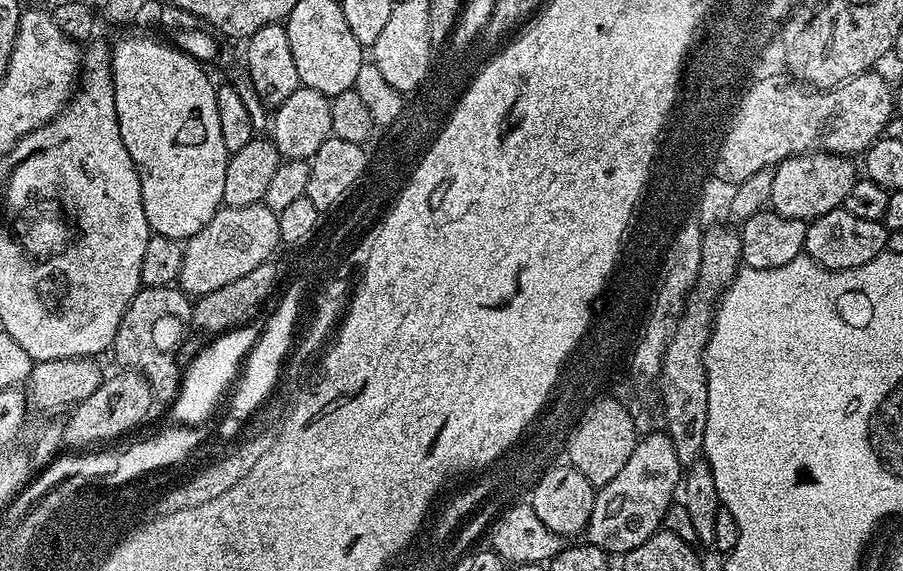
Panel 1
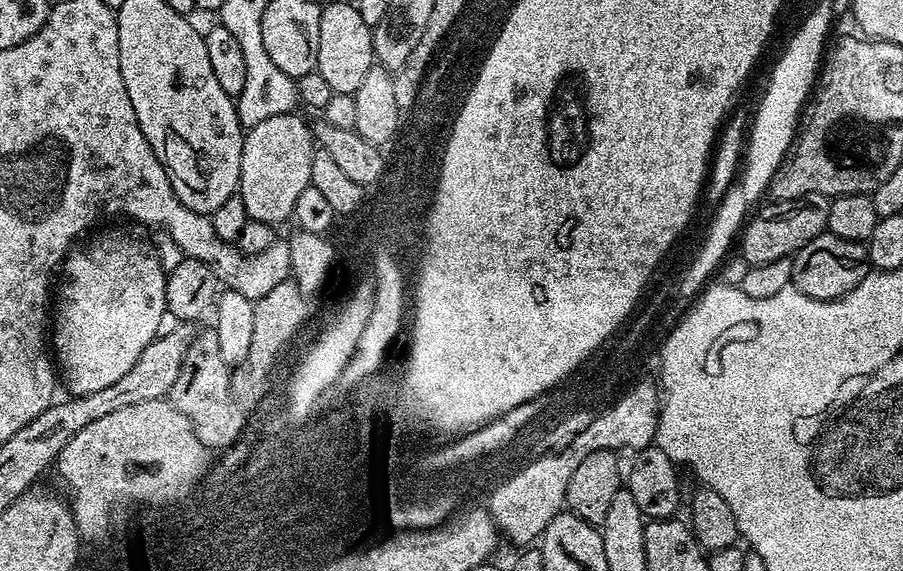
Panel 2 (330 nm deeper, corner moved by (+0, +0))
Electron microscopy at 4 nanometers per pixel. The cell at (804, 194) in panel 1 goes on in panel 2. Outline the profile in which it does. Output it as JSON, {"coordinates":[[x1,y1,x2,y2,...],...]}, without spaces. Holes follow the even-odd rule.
{"coordinates":[[806,194,793,200,768,202,761,212,753,211,743,225,738,236,739,255,744,256,750,266,795,256,798,250,802,250,802,246,806,246,806,242,818,238,826,231,830,218,828,202,829,197,822,194]]}

